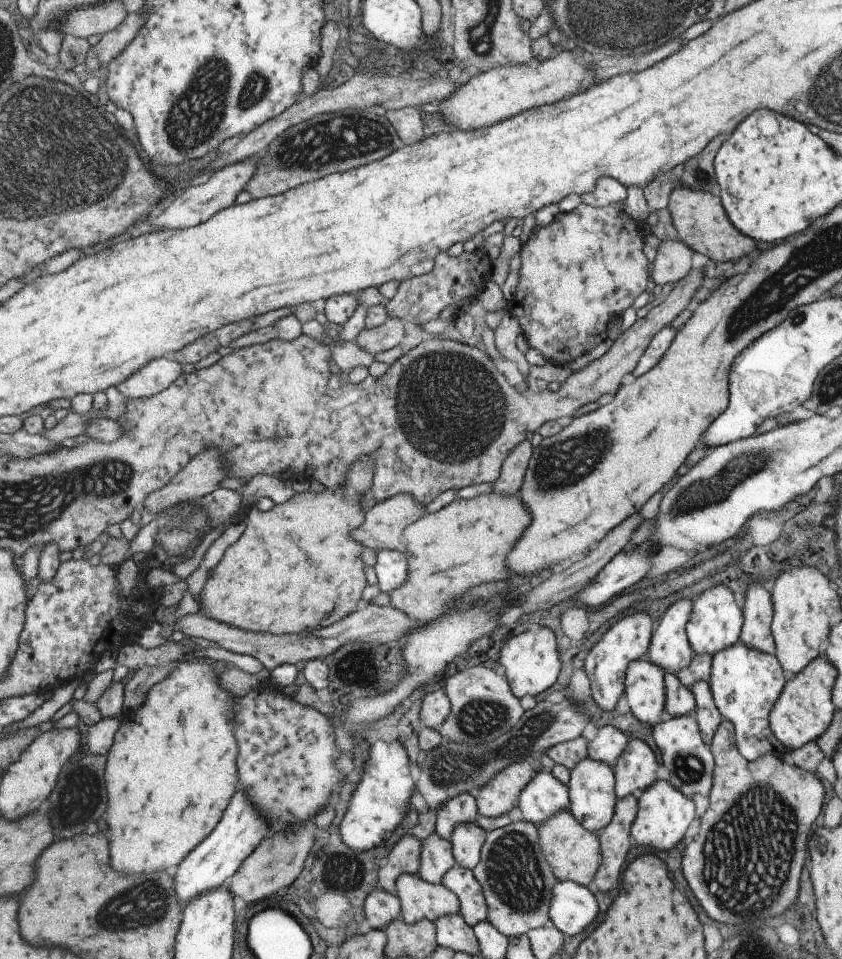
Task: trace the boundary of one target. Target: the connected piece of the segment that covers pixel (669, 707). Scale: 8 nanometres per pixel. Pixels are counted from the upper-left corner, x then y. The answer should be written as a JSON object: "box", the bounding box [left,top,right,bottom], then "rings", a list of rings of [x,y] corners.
{"box":[662,673,695,716],"rings":[[[673,673],[662,676],[664,684],[664,709],[672,716],[693,714],[695,703],[690,689],[685,688]]]}

